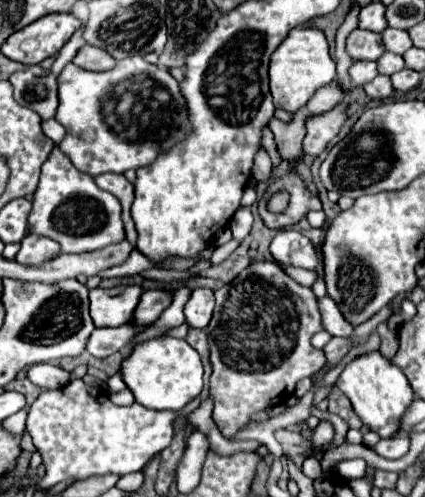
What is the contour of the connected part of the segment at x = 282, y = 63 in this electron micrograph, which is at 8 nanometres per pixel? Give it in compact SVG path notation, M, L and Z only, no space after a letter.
M292 28L286 40L270 58L270 92L276 108L282 108L290 114L296 114L308 104L318 88L326 86L336 76L336 64L330 58L326 36L316 28Z

